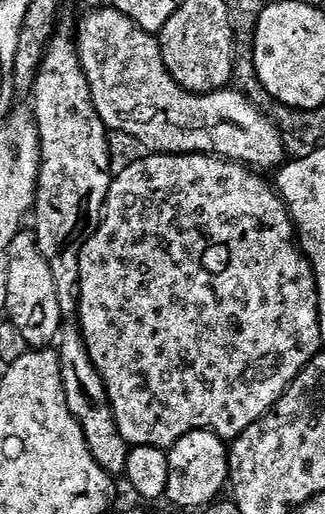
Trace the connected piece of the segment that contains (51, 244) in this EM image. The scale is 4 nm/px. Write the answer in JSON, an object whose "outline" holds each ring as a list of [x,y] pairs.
{"outline":[[[71,36],[48,38],[44,46],[44,54],[40,56],[40,65],[32,78],[30,90],[32,102],[32,118],[36,124],[37,143],[40,149],[40,161],[36,175],[36,194],[30,210],[30,232],[36,238],[36,246],[50,267],[50,275],[54,279],[54,291],[58,299],[61,320],[58,340],[54,348],[56,358],[60,360],[60,378],[66,395],[66,407],[74,415],[74,419],[82,427],[82,435],[86,439],[86,447],[90,447],[90,455],[108,473],[123,474],[126,455],[130,448],[128,442],[116,431],[116,420],[112,418],[112,408],[108,402],[108,392],[104,390],[98,371],[92,366],[90,355],[80,336],[80,327],[75,320],[68,321],[68,316],[76,313],[76,302],[80,296],[80,280],[78,279],[78,255],[89,233],[100,221],[100,212],[104,210],[104,200],[108,194],[108,185],[112,181],[112,173],[108,169],[108,137],[98,111],[94,111],[90,99],[90,87],[86,83],[86,75],[80,66],[76,54],[76,43]]]}

